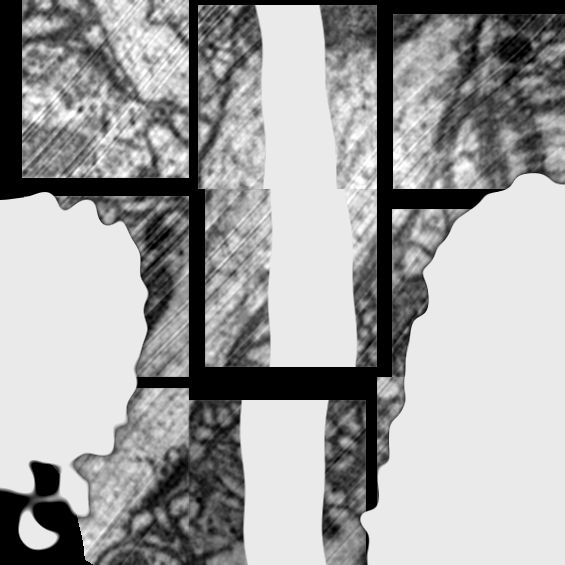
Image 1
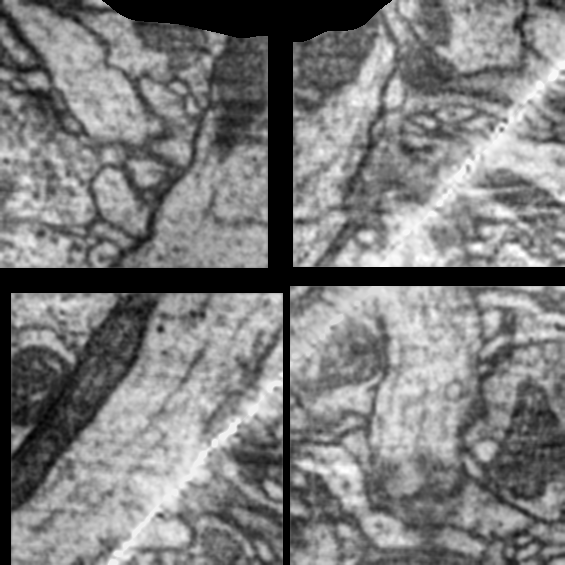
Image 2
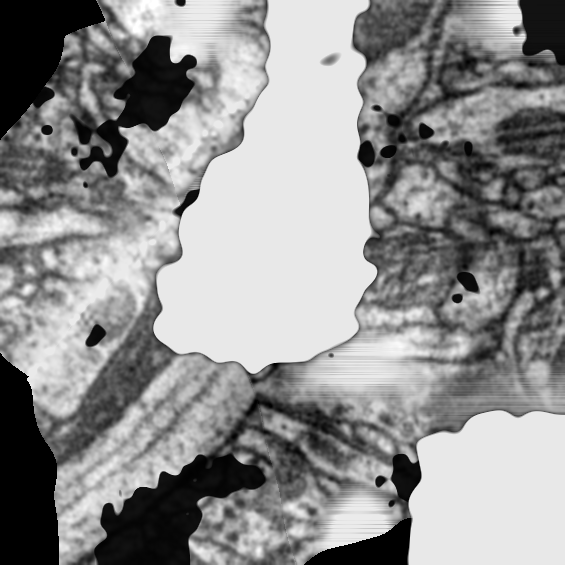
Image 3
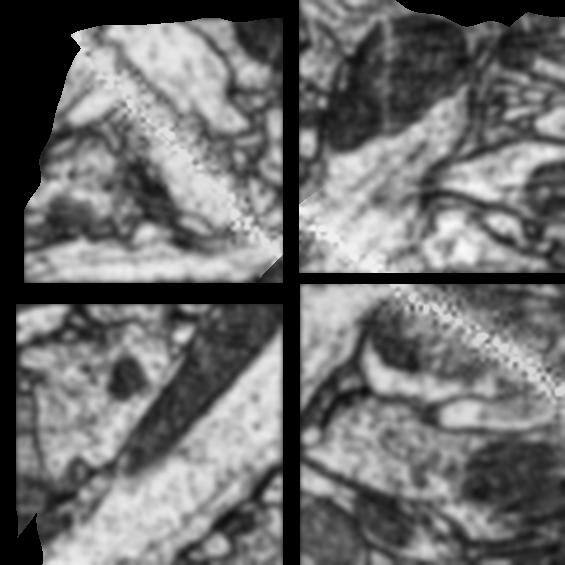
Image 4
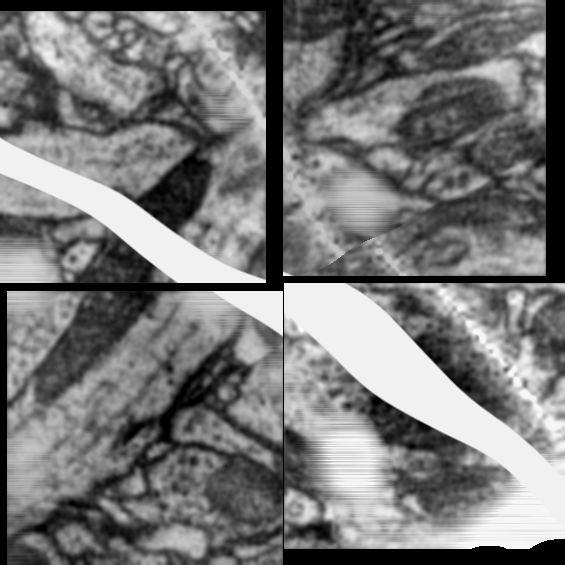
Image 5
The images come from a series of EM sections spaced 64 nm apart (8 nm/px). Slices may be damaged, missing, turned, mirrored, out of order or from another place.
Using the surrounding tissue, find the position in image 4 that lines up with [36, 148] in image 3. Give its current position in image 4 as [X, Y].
[84, 195]

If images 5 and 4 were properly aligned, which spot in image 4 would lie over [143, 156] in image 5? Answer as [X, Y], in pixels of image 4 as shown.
[238, 253]

